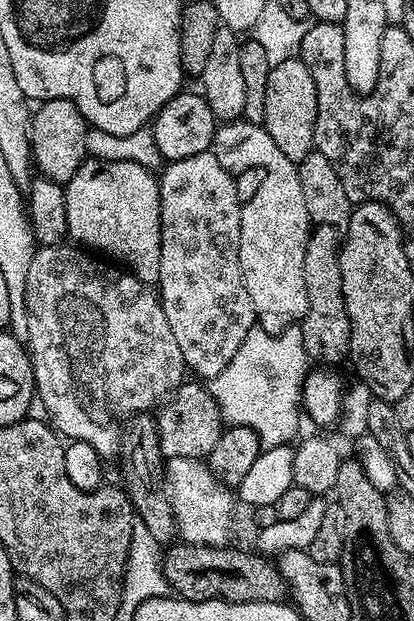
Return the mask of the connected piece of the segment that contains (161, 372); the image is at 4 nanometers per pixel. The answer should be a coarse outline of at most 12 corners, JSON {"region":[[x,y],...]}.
{"region":[[76,246],[26,274],[51,427],[121,451],[186,380],[159,295]]}

